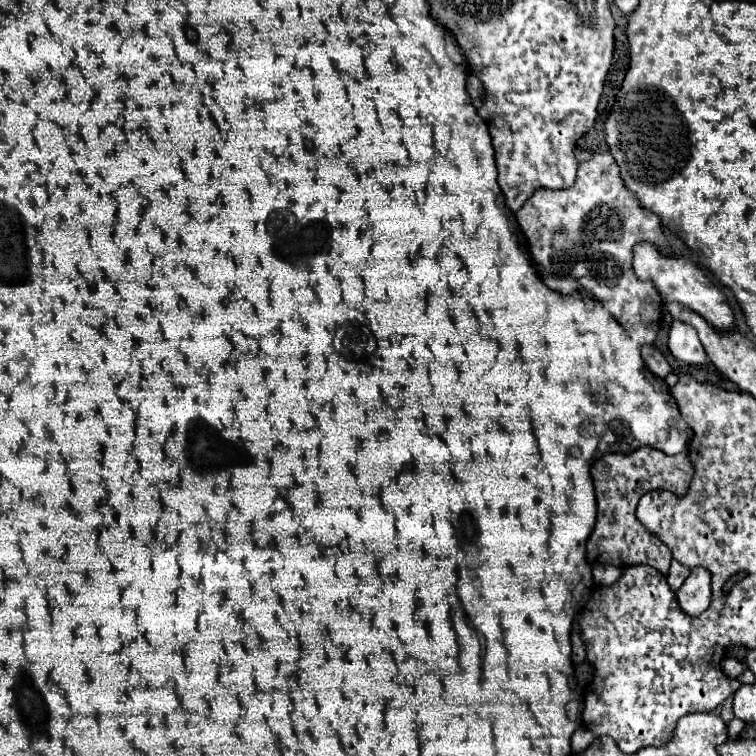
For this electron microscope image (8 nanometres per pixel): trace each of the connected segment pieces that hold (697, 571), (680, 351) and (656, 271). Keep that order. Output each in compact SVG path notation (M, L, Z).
M692 568L676 596L684 614L700 616L710 604L710 572L706 568Z
M672 322L668 348L676 360L682 360L686 364L700 366L708 362L708 356L698 340L696 330L686 322Z
M636 244L634 248L634 270L640 280L652 280L656 282L656 288L662 296L662 300L668 302L680 302L688 306L690 310L698 312L712 328L718 332L734 332L734 312L730 308L730 302L726 294L712 284L712 280L690 260L686 258L666 258L660 250L656 250L652 244Z

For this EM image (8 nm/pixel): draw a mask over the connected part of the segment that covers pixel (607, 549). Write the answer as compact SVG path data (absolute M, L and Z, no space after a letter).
M642 446L630 454L600 456L590 466L590 474L596 490L598 518L594 532L586 542L588 564L612 564L618 568L646 564L656 568L662 576L666 576L672 560L670 548L664 546L664 542L658 536L654 536L650 530L642 526L642 522L636 518L636 506L638 500L652 490L668 490L676 496L684 496L694 476L694 468L688 454L680 452L676 456L668 456L652 446Z

